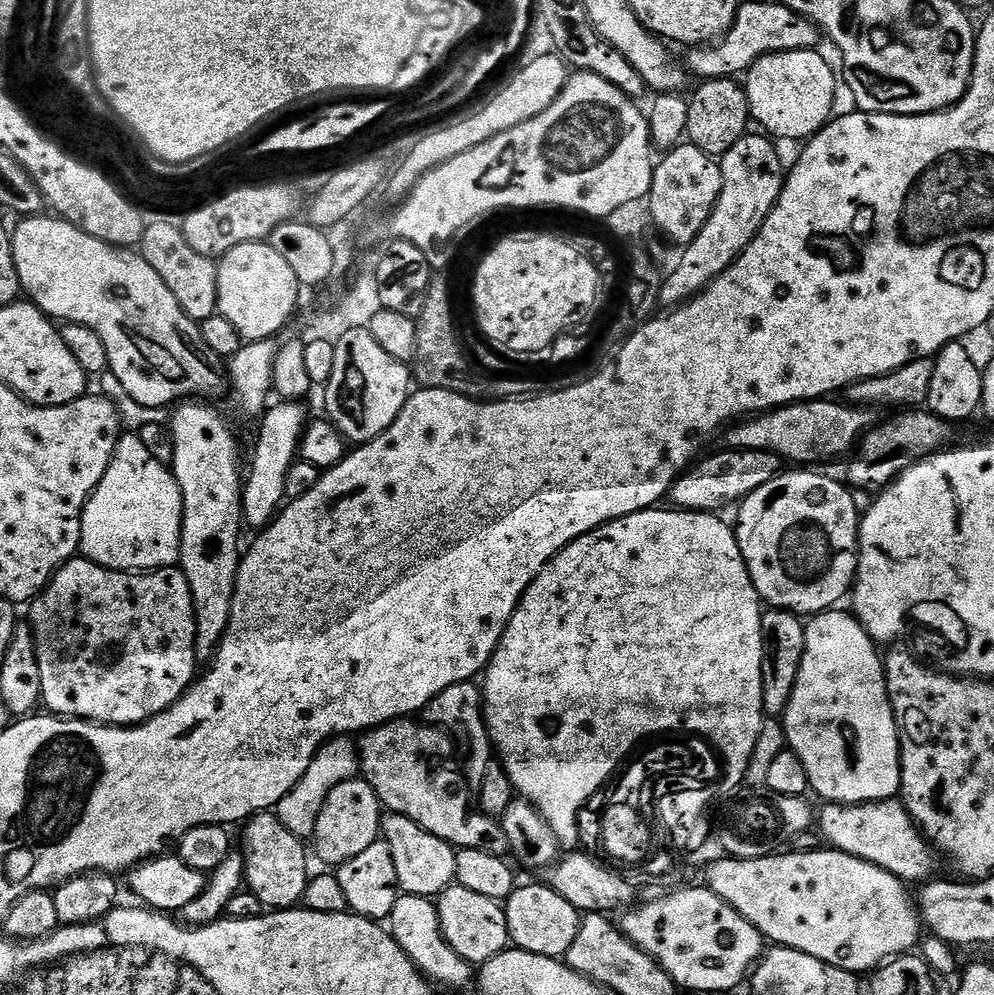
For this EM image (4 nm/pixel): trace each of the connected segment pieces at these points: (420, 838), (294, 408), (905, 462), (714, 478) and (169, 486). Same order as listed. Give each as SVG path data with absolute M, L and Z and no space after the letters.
M395 814L383 817L382 839L390 846L390 854L394 854L394 870L398 870L401 893L436 898L440 893L452 887L456 878L457 849L451 844L422 830L418 822Z
M303 403L274 404L263 413L264 421L261 422L260 433L256 436L256 449L252 452L252 473L249 476L247 473L242 484L242 520L247 527L249 524L255 530L267 528L285 503L286 474L298 459L300 440L304 437L306 427Z
M908 410L893 416L896 416L893 420L888 420L885 424L877 423L875 427L865 432L859 441L858 451L847 461L849 462L847 483L853 489L883 489L910 466L925 460L928 456L933 456L935 452L947 449L953 443L953 425L938 416L933 416L927 410Z
M749 448L723 451L714 453L709 460L701 459L672 483L670 504L673 509L715 513L719 504L739 505L745 496L758 490L758 486L766 486L766 482L779 476L782 471L780 457L772 452Z
M138 434L121 435L118 446L114 450L114 458L110 462L110 466L106 470L106 474L102 478L102 482L98 482L98 486L92 492L88 504L84 508L84 517L80 520L80 538L82 541L82 552L89 560L93 560L95 564L100 564L104 568L111 568L114 572L135 572L143 574L149 570L159 570L162 568L173 567L180 559L180 524L184 520L184 499L182 498L182 490L178 486L176 477L173 476L171 467L162 462L158 462L158 458L154 458L154 454L150 454L150 450L146 450L146 445L142 443L142 438Z

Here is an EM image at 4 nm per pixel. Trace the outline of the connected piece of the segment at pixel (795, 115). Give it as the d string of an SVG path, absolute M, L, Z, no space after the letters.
M816 50L775 52L758 58L758 62L754 62L754 66L748 69L746 79L743 81L744 89L748 95L748 111L751 119L755 123L757 120L765 128L761 129L769 137L775 138L777 141L800 140L799 142L807 142L817 132L821 132L829 120L833 119L832 107L836 104L836 76L832 73L831 66L819 56L820 54Z

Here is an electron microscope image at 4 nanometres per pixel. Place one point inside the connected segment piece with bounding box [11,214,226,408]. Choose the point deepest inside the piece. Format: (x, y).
(158, 355)

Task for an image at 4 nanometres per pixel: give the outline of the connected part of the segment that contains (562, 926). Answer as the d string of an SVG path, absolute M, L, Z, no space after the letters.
M521 883L503 901L502 907L506 914L508 938L513 948L521 948L539 956L564 958L567 957L570 946L574 946L574 938L578 938L582 914L547 883Z

